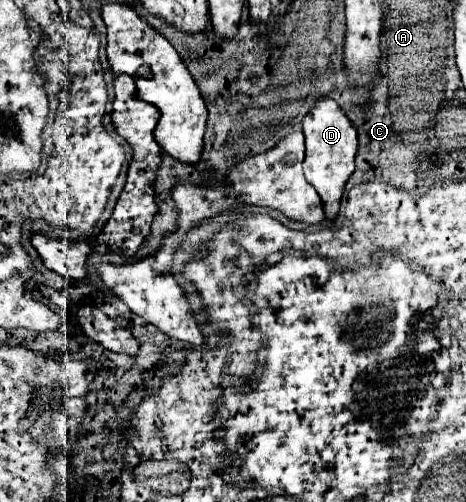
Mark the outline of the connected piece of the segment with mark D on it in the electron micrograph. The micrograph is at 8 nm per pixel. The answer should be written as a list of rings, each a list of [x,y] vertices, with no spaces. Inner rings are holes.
[[[319,96],[315,106],[303,118],[303,134],[305,134],[305,178],[315,186],[317,194],[323,200],[323,210],[329,220],[337,218],[339,200],[343,194],[343,186],[355,170],[355,152],[357,152],[357,132],[349,122],[345,110],[329,96]]]

